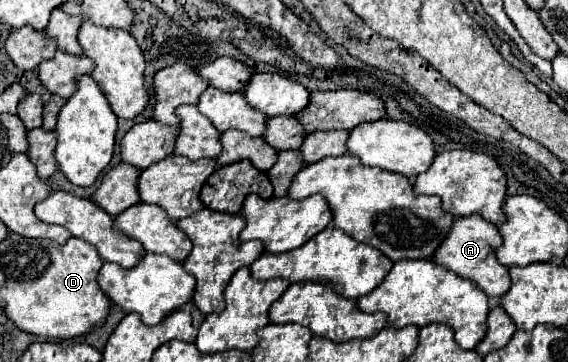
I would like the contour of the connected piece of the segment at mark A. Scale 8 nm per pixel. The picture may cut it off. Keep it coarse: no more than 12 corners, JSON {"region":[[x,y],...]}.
{"region":[[478,215],[454,219],[430,261],[488,297],[510,289],[492,253],[502,237]]}

